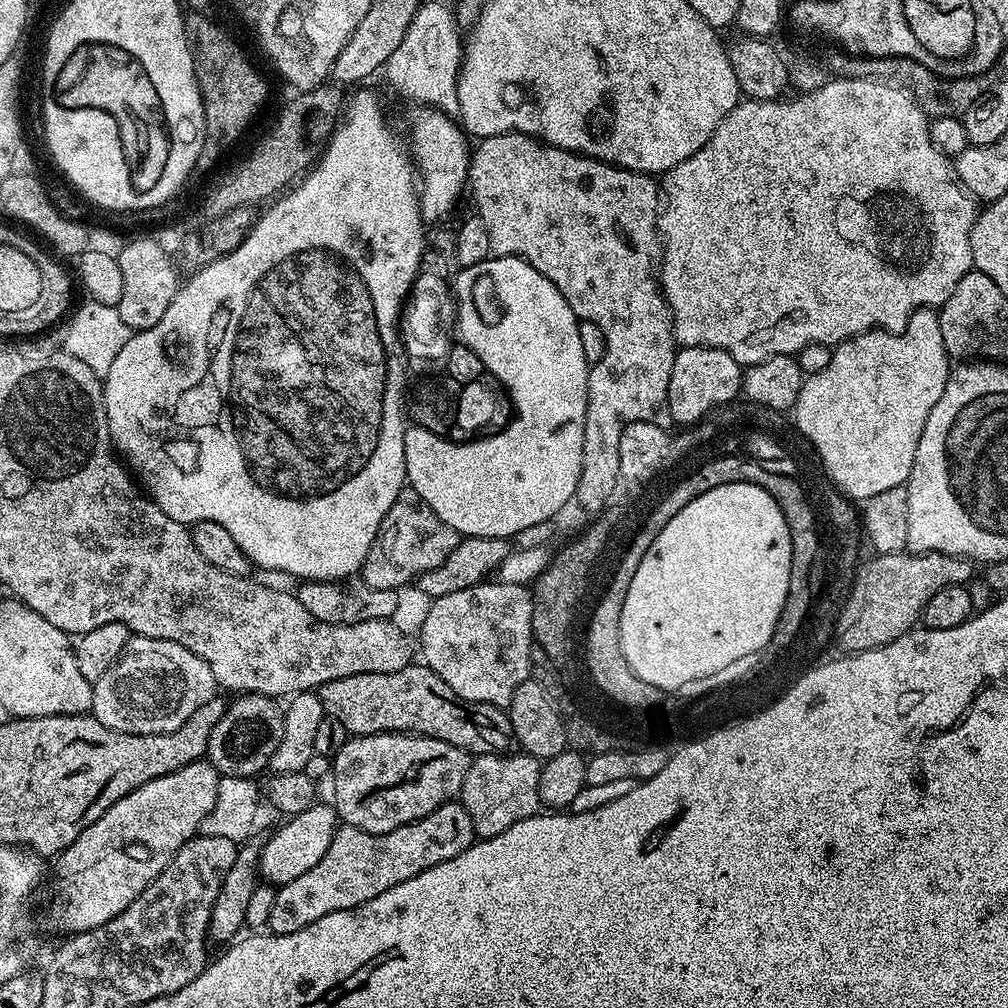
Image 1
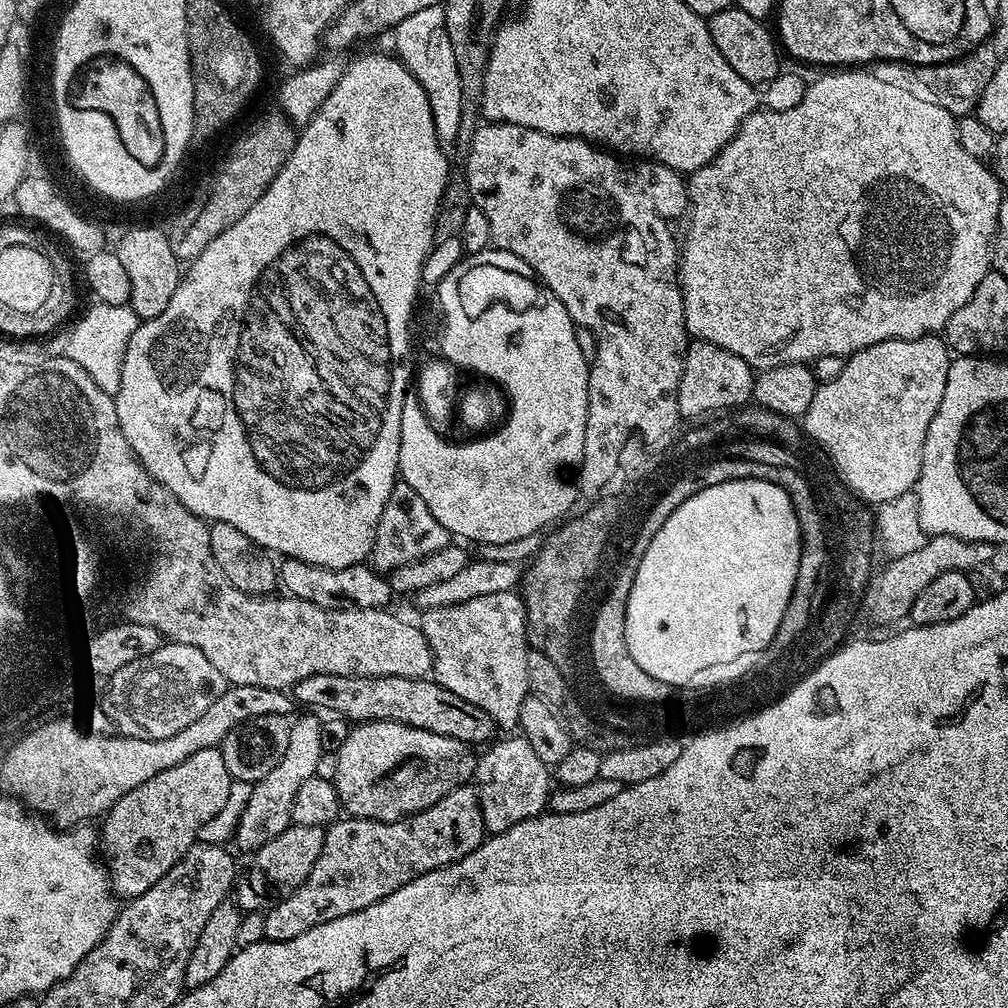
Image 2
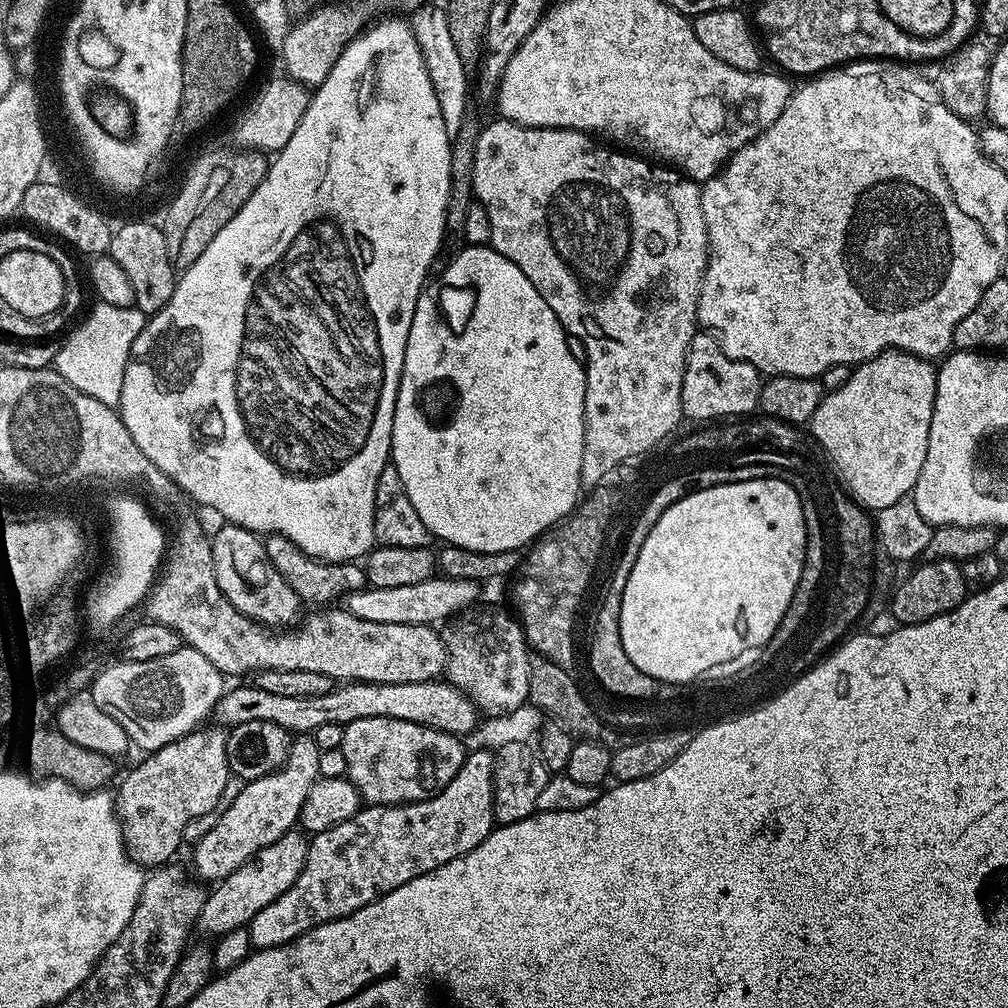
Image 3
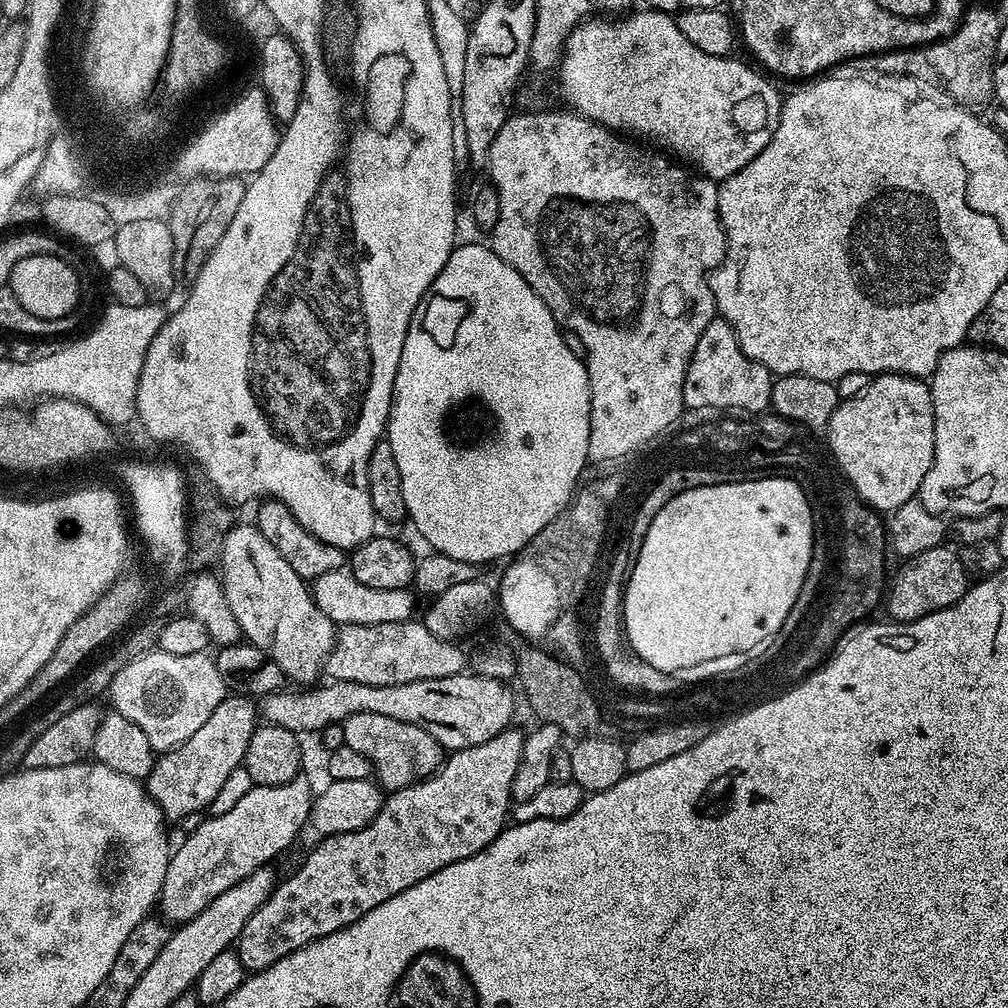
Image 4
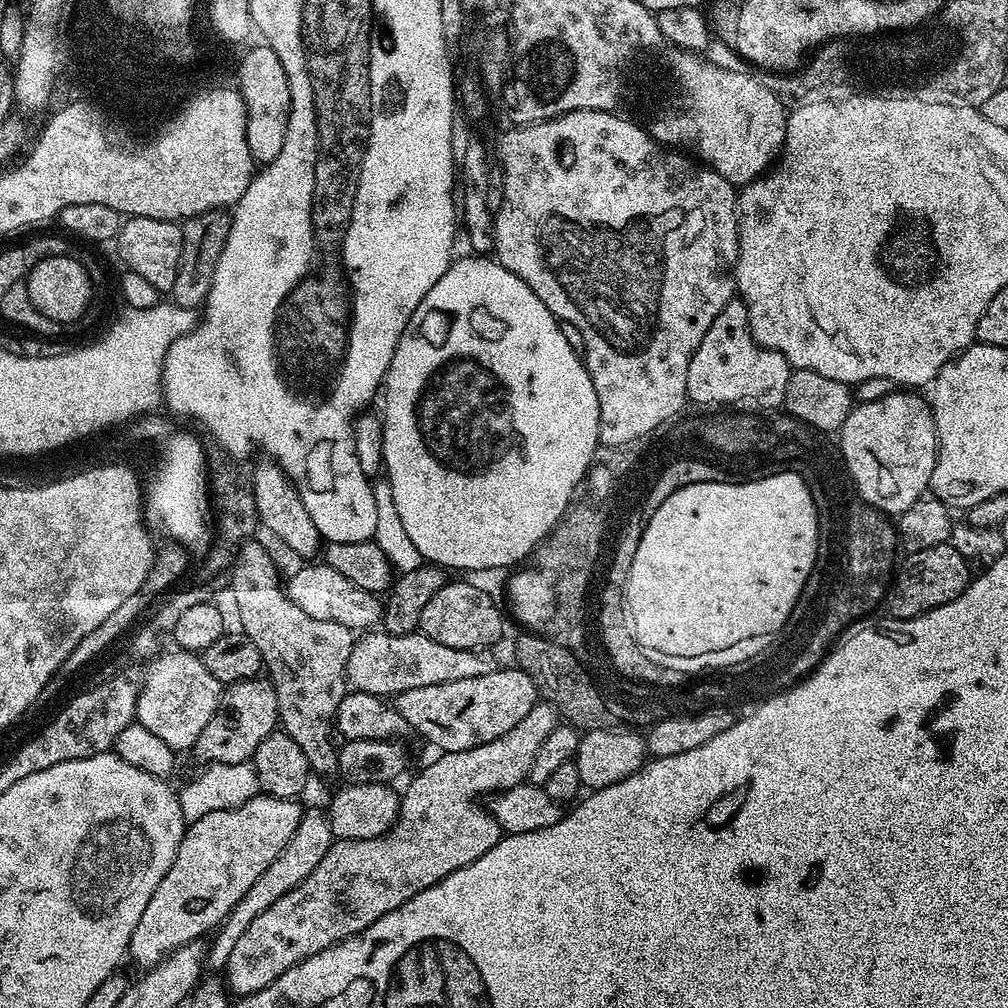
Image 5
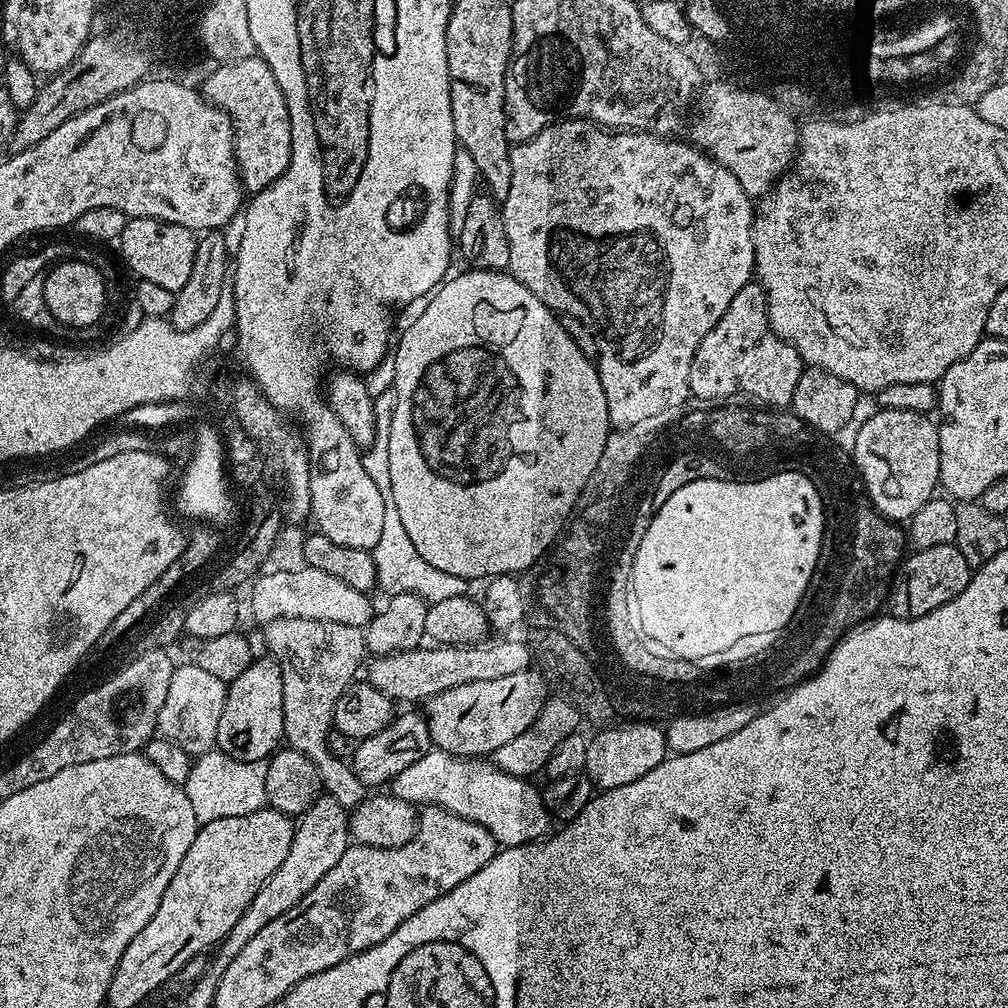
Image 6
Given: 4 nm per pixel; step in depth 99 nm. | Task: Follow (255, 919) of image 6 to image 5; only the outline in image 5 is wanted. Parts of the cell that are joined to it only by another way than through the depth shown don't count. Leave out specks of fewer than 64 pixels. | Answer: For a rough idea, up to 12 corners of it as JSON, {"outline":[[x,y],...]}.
{"outline":[[305,811],[282,854],[238,898],[206,948],[227,969],[262,910],[322,862],[334,837],[327,811]]}

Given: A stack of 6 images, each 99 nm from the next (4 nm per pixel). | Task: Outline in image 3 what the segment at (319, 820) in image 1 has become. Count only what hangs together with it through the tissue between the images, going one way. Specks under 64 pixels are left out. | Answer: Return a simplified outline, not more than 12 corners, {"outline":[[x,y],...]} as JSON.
{"outline":[[293,830],[207,893],[195,931],[251,924],[302,874],[309,837]]}

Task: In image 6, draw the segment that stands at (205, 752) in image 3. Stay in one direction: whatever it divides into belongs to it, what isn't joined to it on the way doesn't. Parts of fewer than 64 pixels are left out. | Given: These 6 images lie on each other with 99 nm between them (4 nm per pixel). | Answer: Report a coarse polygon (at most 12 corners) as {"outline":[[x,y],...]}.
{"outline":[[271,656],[227,685],[215,747],[267,761],[284,740]]}

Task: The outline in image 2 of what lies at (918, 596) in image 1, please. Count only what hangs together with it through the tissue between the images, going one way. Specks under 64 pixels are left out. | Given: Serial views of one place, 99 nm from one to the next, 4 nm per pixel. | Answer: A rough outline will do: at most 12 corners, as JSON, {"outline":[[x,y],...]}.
{"outline":[[928,536],[871,577],[871,619],[904,620],[947,572],[997,559],[997,545]]}

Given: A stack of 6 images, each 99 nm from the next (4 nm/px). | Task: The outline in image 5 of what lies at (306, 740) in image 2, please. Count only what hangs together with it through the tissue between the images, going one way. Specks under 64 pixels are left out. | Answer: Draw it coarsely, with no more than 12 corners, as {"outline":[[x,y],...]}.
{"outline":[[257,794],[187,825],[128,943],[140,970],[219,928],[302,808]]}

